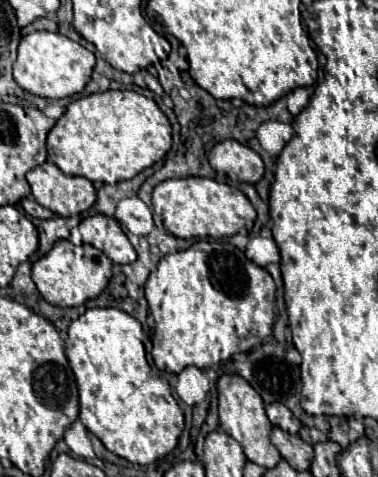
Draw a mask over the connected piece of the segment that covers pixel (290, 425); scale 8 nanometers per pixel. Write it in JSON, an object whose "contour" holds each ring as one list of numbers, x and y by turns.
{"contour":[[268,404,266,414,274,426,278,426,290,434,298,434,298,430,302,426,300,420,284,404]]}

